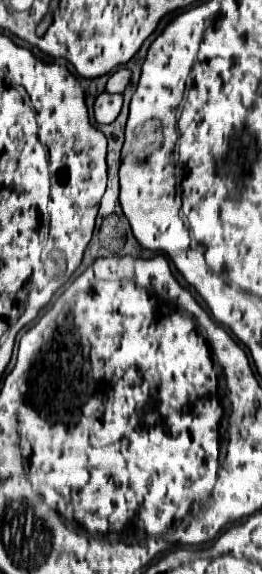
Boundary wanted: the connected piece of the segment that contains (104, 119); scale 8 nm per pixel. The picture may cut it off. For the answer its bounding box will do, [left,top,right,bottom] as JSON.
[93,93,123,125]

